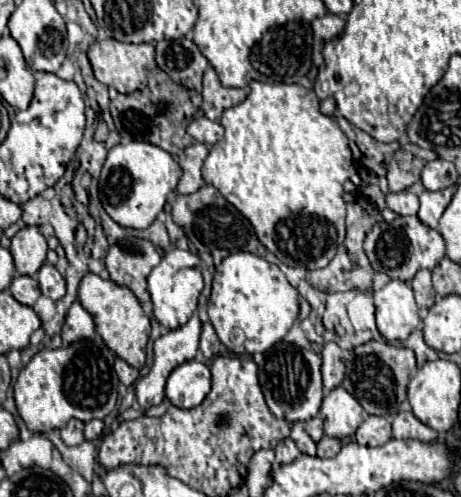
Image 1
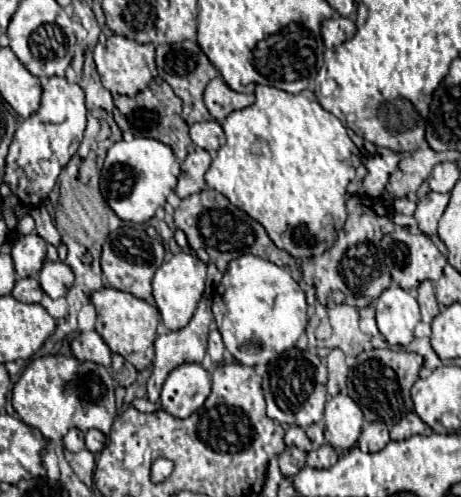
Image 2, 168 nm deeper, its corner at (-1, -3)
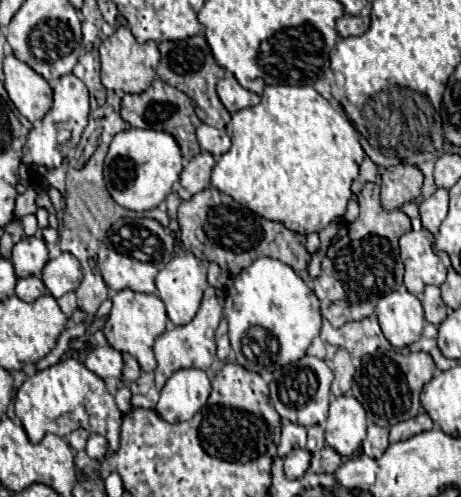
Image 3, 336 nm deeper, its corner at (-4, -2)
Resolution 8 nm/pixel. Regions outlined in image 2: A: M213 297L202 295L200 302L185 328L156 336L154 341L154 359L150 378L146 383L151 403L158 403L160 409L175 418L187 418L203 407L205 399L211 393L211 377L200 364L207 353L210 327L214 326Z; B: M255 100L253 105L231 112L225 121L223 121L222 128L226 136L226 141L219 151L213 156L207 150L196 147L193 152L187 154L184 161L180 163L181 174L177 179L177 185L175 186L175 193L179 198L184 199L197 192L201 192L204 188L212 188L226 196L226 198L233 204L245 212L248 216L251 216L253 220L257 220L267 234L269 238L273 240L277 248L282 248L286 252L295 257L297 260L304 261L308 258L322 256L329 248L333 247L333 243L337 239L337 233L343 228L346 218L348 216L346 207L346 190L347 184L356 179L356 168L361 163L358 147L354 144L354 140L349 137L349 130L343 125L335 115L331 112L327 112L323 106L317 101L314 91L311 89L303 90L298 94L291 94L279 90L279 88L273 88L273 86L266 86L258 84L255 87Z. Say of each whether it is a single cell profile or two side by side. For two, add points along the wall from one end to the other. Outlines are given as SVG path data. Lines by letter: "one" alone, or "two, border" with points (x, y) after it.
A: two, border (199, 363), (185, 362), (177, 365), (164, 379), (159, 392), (158, 402)
B: two, border (213, 156), (203, 176), (206, 186)

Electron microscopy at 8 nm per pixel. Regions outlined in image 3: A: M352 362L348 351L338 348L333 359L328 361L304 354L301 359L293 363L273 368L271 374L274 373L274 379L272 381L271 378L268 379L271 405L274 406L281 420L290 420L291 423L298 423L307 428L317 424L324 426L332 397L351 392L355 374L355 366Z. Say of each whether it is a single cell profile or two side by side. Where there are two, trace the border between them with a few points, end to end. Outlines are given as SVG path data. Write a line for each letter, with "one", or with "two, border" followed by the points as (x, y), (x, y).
A: two, border (328, 361), (333, 375), (330, 384), (332, 396)

